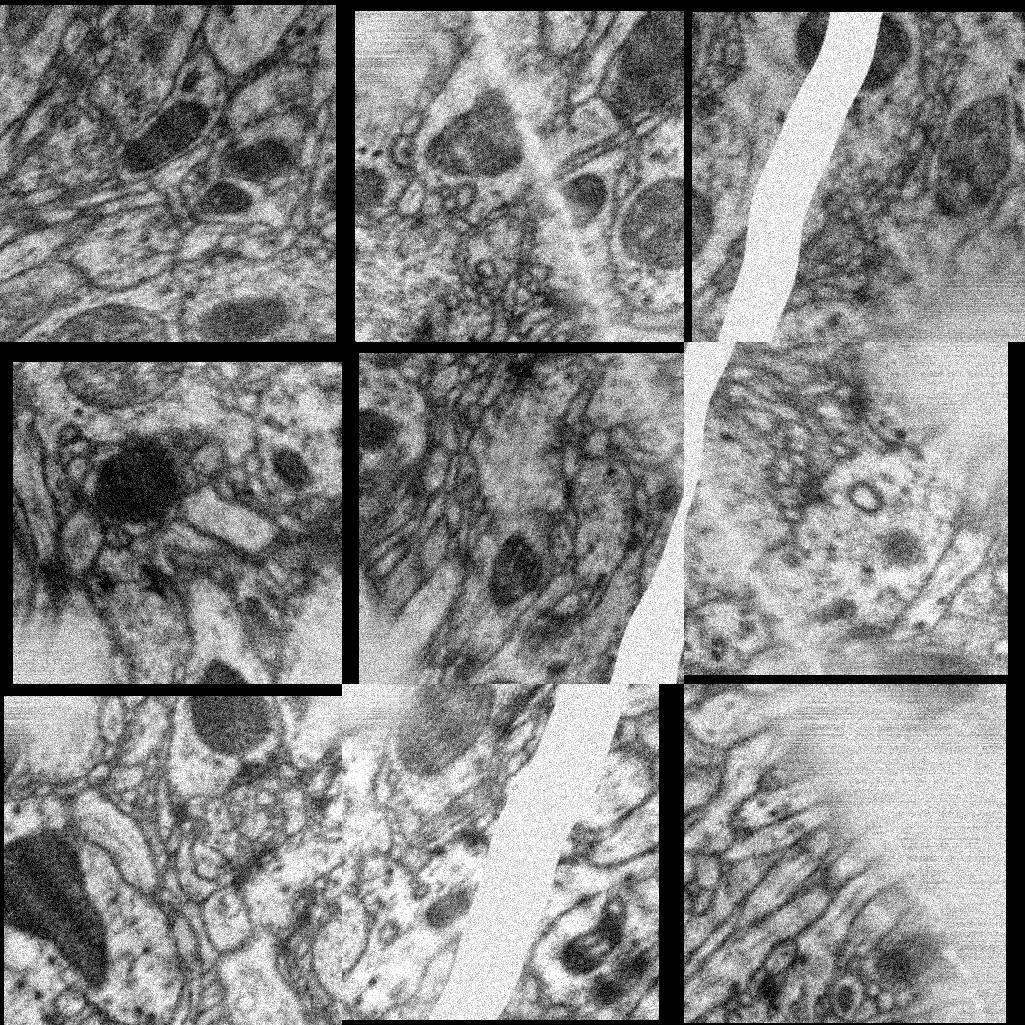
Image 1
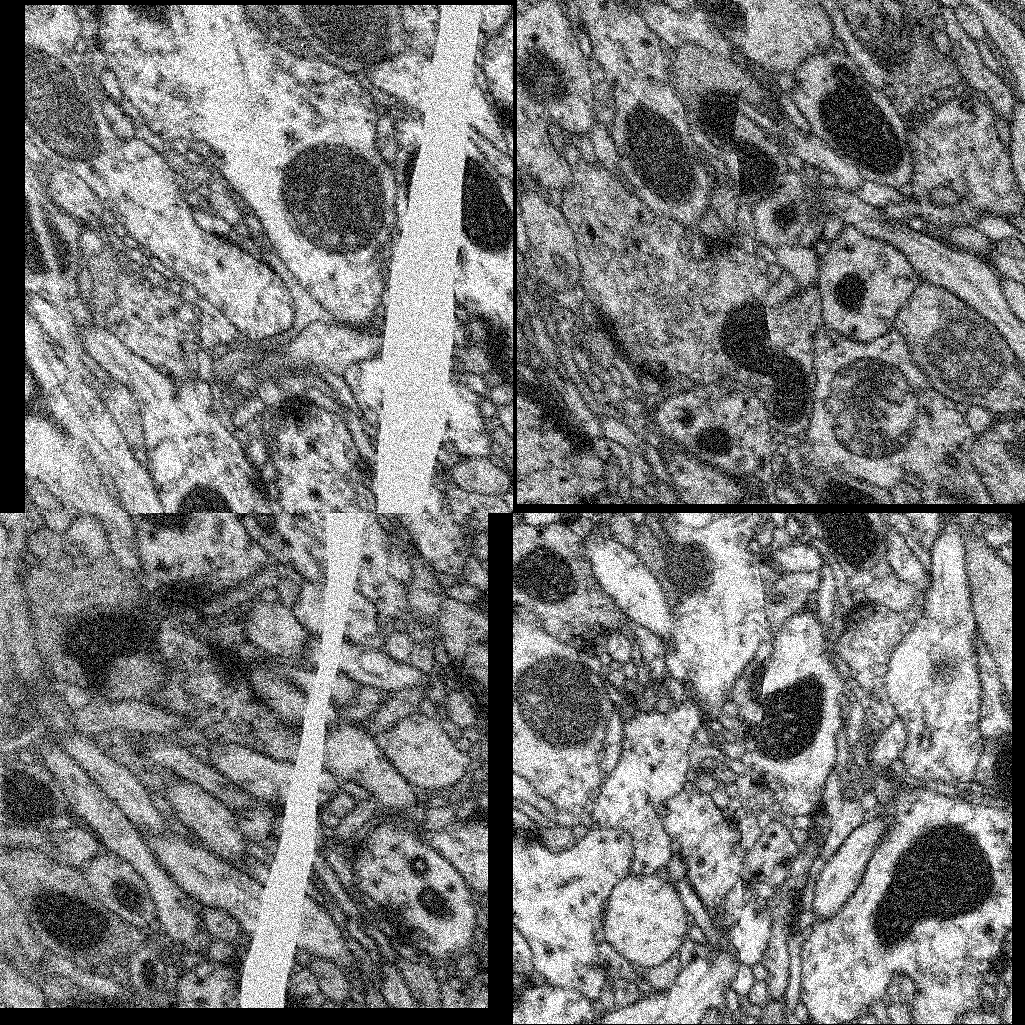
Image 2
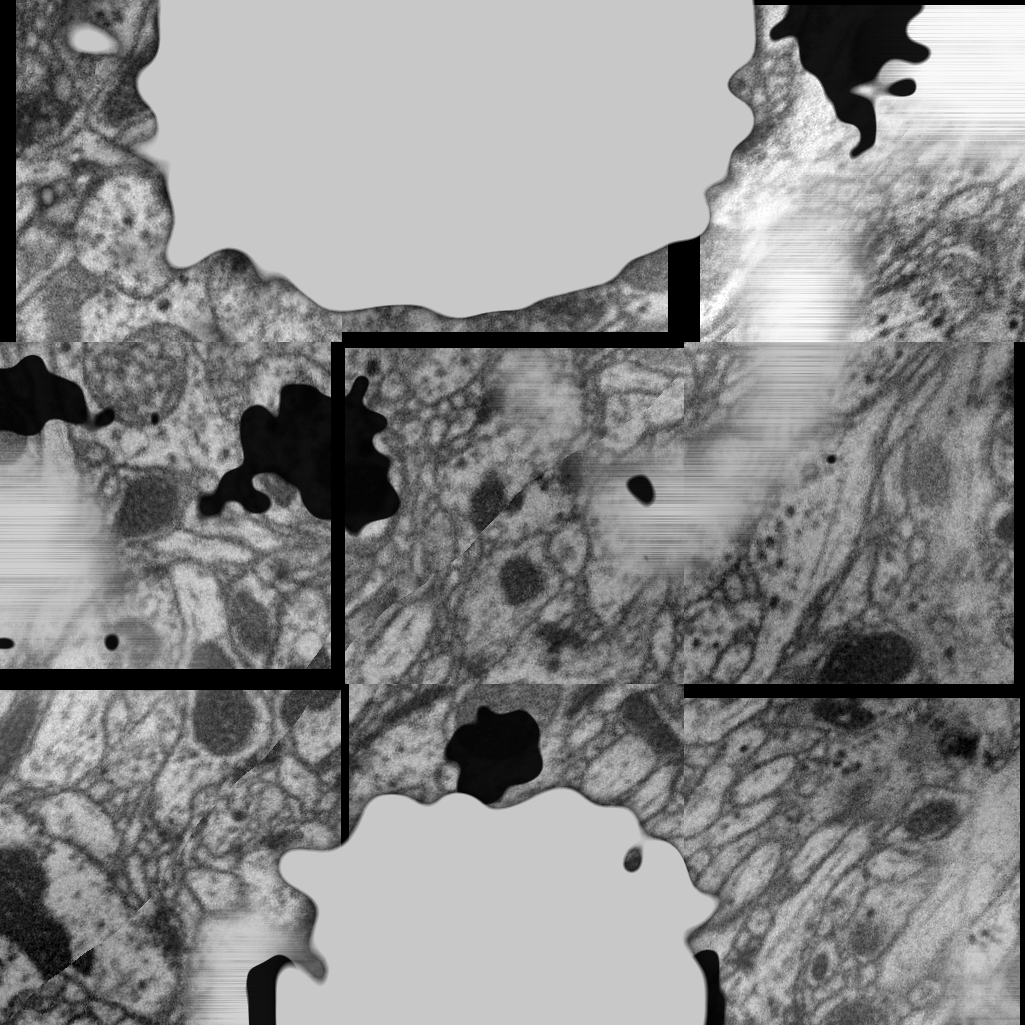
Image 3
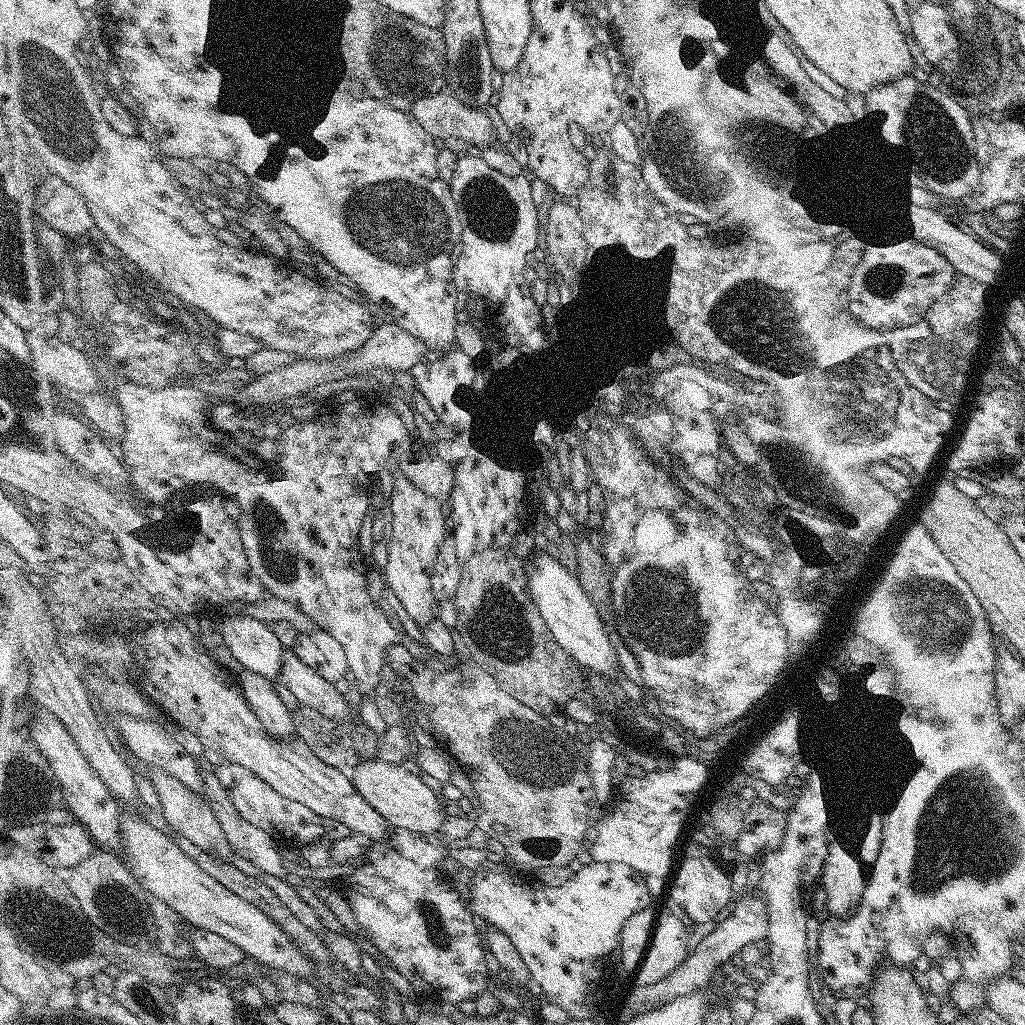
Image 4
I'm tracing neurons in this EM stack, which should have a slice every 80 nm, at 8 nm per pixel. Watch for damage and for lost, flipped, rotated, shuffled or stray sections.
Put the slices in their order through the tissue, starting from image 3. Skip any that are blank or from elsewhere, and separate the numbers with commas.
3, 1, 2, 4

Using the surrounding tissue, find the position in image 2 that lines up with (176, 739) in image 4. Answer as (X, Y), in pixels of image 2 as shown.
(173, 733)

